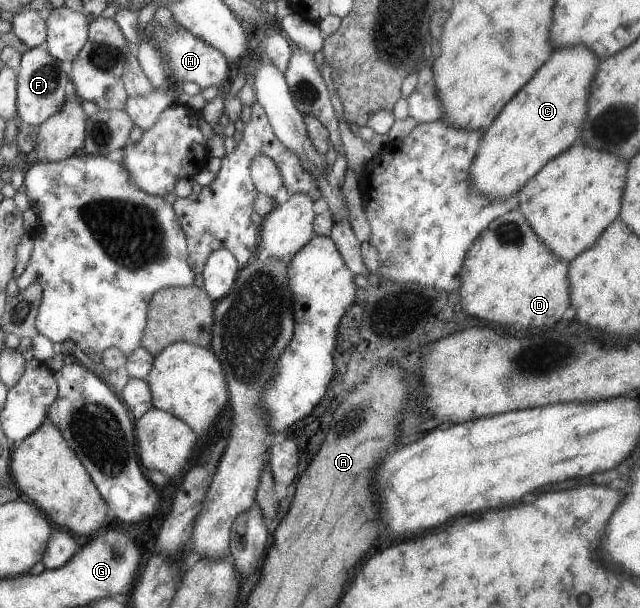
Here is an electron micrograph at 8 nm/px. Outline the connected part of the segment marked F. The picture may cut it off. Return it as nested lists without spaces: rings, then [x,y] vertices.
[[[42,44],[27,49],[21,58],[18,68],[18,120],[36,127],[48,121],[53,114],[64,108],[66,102],[66,86],[71,62],[61,61],[49,53],[47,46]]]

